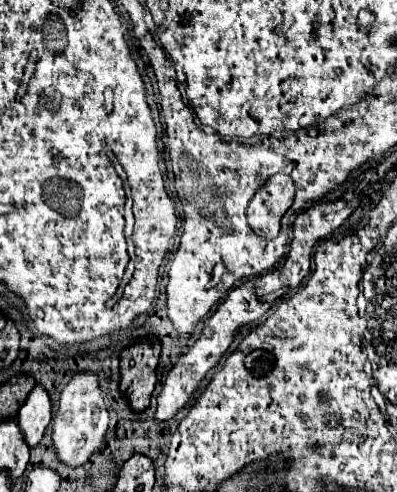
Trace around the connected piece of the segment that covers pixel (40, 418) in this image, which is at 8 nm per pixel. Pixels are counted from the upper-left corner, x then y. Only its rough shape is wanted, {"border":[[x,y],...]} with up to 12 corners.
{"border":[[40,385],[20,407],[18,425],[30,449],[52,419],[50,397]]}

